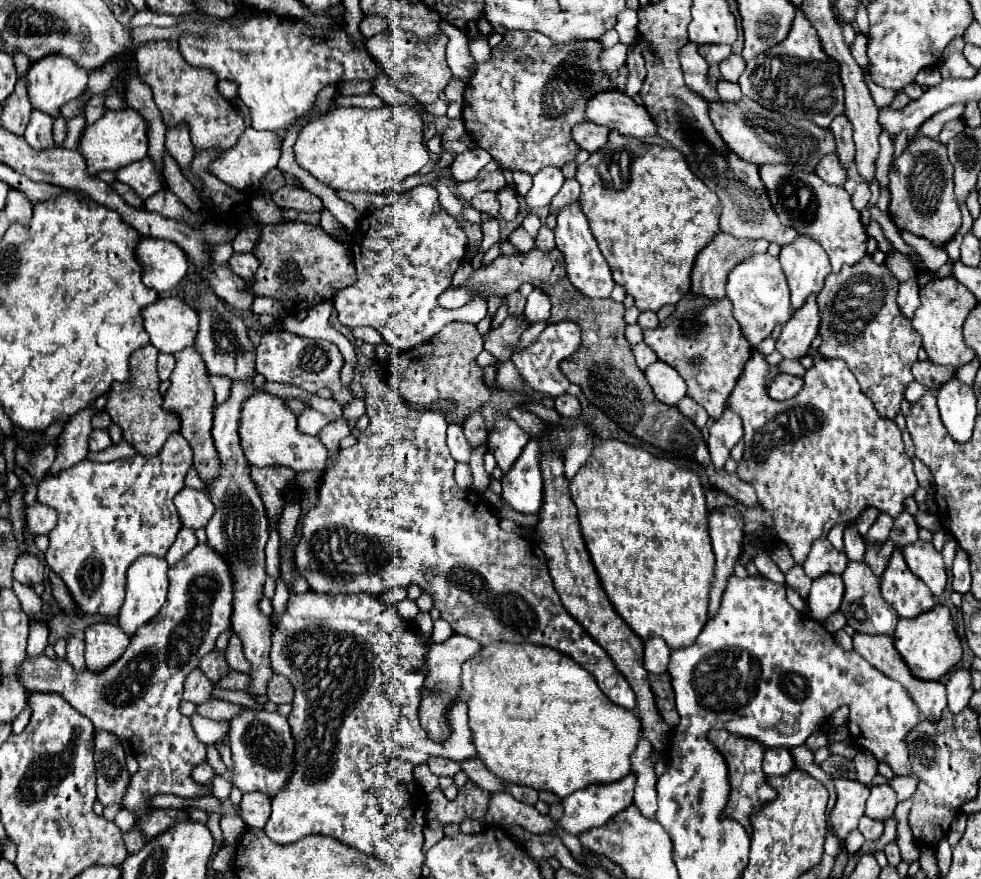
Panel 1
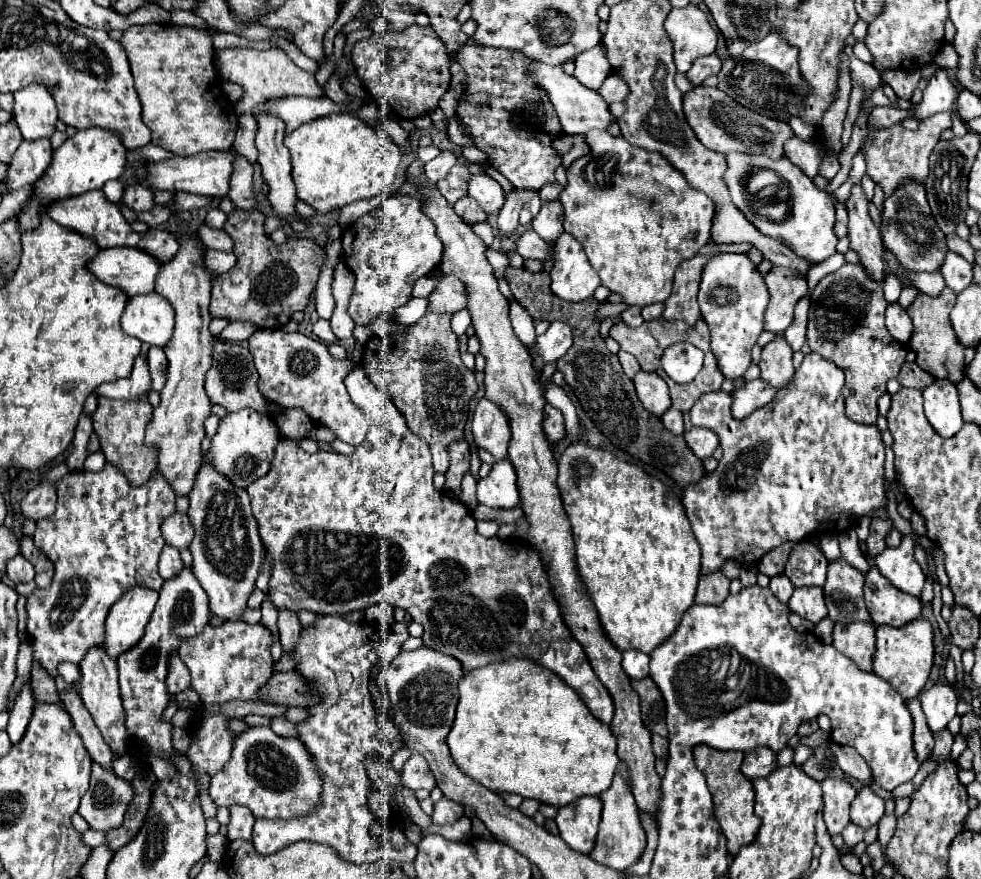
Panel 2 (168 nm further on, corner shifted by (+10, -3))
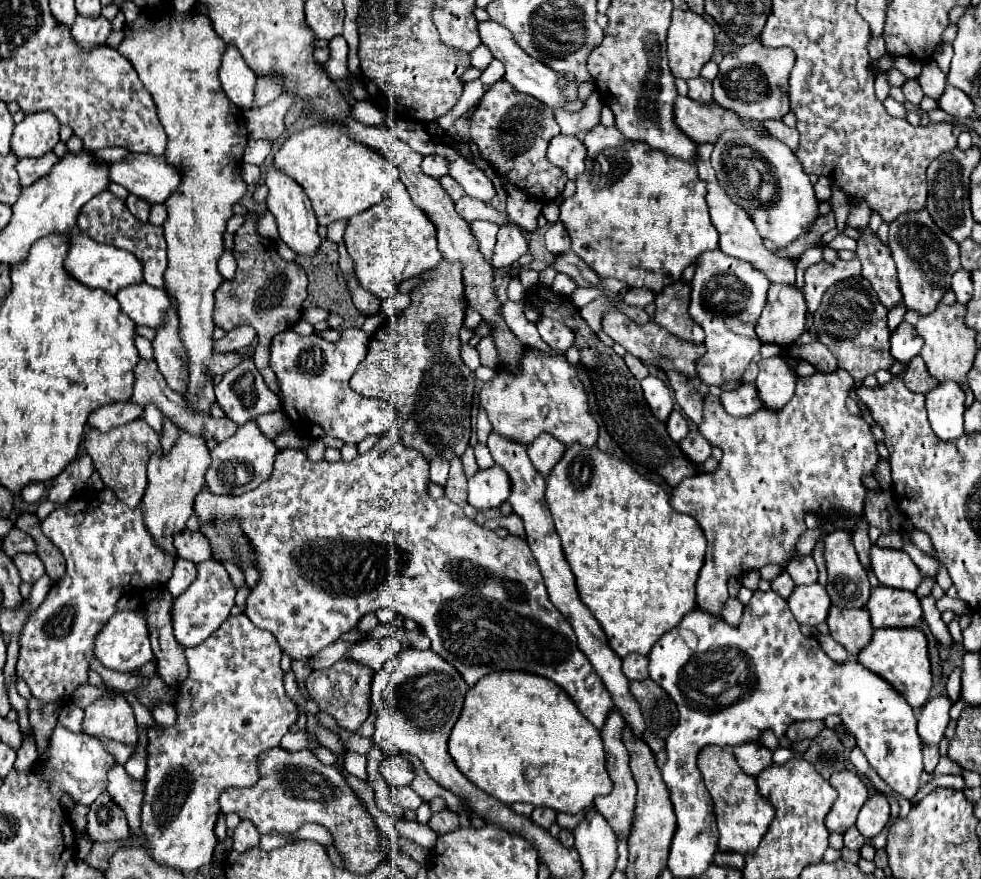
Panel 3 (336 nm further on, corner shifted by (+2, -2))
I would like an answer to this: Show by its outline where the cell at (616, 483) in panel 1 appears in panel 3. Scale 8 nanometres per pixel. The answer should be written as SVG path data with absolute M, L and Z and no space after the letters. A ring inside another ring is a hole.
M571 444L547 478L545 500L555 520L565 558L577 580L581 602L591 610L607 634L617 656L631 652L647 656L653 644L697 606L695 582L705 560L707 540L695 518L671 508L667 492L641 476L625 460L601 452L597 446Z

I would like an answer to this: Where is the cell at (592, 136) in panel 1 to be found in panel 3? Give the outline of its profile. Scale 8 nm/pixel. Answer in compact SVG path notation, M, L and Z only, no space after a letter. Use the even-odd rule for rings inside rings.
M565 134L555 136L547 150L549 162L563 168L569 180L575 180L585 170L585 156L587 156L587 148L583 140L577 136L565 136Z

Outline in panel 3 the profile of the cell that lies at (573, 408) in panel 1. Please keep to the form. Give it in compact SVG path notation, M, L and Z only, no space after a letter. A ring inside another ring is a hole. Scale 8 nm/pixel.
M545 432L545 434L539 434L539 438L535 438L527 446L527 454L529 454L533 466L543 476L547 476L553 470L553 466L559 462L559 458L563 456L565 448L567 446L563 442L559 442L555 436L551 436L551 434Z

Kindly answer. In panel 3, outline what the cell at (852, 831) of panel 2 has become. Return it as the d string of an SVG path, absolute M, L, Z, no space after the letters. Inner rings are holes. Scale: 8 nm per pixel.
M851 826L851 828L845 832L845 846L851 848L851 850L861 850L863 844L867 844L867 838L863 838L861 832L859 832L855 826Z

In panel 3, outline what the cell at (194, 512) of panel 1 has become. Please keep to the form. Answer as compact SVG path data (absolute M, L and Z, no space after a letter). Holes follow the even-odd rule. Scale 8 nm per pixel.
M181 530L173 538L173 546L181 558L187 558L195 564L205 562L211 558L211 548L207 538L201 532L191 532L191 530Z

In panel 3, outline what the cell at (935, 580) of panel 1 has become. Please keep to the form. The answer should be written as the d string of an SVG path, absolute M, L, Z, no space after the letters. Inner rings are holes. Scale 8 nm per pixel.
M871 546L871 566L881 584L915 592L923 576L915 562L903 550Z

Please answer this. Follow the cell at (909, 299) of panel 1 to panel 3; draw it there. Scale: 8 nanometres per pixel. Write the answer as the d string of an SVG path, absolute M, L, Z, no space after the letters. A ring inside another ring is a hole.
M901 322L891 334L891 354L899 362L909 362L913 356L919 354L921 346L923 346L923 338L907 322Z

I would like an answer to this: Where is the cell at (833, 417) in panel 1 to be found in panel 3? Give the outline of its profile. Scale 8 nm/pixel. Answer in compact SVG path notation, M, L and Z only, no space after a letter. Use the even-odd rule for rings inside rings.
M837 368L835 372L821 372L821 370L815 370L813 376L805 376L805 378L799 378L797 380L797 388L795 388L795 396L781 408L781 410L771 410L771 408L759 408L755 414L747 416L747 418L735 418L731 416L719 396L713 396L713 394L707 394L703 398L703 422L699 424L699 432L713 444L713 446L719 446L723 450L723 458L719 462L719 468L715 472L701 472L697 476L691 476L691 478L683 478L683 482L679 482L679 486L673 490L673 496L671 496L671 506L681 512L681 514L689 514L693 516L699 526L703 528L705 532L705 538L707 538L707 554L705 554L705 564L701 568L701 574L699 574L699 580L697 580L697 606L701 610L707 610L715 616L721 616L721 608L723 608L723 602L729 598L727 594L727 582L729 578L733 576L741 576L747 572L747 568L751 570L761 570L763 566L767 564L785 564L793 554L795 554L795 542L797 538L807 530L805 526L805 514L807 512L823 512L823 516L829 516L833 512L833 516L861 516L863 514L863 508L865 508L865 498L867 498L867 488L863 484L863 476L875 472L875 466L879 464L879 452L877 452L877 440L871 432L871 426L863 420L863 418L857 418L857 416L851 416L845 408L845 400L847 400L847 394L849 390L853 388L853 378Z

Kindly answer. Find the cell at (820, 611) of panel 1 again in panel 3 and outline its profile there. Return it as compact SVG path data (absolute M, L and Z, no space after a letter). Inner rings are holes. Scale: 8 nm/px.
M811 584L811 586L795 586L791 598L787 600L793 616L797 618L799 624L809 624L817 626L827 620L831 600L829 594L821 584Z

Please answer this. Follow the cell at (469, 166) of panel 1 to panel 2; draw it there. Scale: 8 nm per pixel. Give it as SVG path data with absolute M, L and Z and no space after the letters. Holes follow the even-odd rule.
M441 151L433 161L427 161L427 163L425 163L425 167L423 167L425 177L427 177L429 181L437 183L439 179L443 179L443 177L449 173L449 169L451 169L455 163L457 163L457 155L455 155L455 153L451 153L451 151Z

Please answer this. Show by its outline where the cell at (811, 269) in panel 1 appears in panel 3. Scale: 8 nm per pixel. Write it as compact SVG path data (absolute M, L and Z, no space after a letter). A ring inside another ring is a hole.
M771 284L767 306L757 322L761 342L793 344L805 330L807 302L795 284Z

